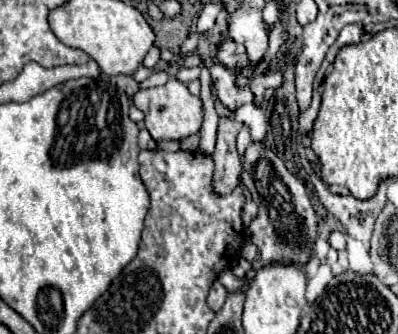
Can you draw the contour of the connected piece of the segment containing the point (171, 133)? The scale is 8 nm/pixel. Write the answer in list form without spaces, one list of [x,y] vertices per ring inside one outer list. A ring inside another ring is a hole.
[[[170,78],[164,86],[156,86],[156,88],[148,88],[148,90],[140,90],[134,98],[132,98],[134,106],[138,110],[142,110],[146,114],[144,124],[148,128],[148,132],[152,134],[152,138],[156,142],[162,140],[184,140],[192,134],[196,134],[202,126],[202,100],[198,96],[192,96],[188,92],[188,88],[180,82]]]

